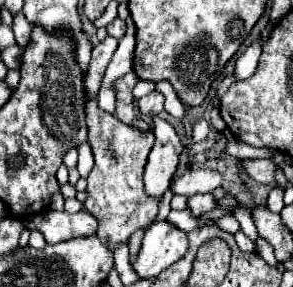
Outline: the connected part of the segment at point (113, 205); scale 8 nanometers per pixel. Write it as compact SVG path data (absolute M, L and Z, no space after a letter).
M87 100L85 114L89 126L89 144L95 156L95 166L87 176L85 210L91 212L99 222L97 238L107 242L107 248L115 248L117 244L127 242L131 232L137 228L147 228L147 224L151 224L157 216L159 200L149 198L143 192L143 168L155 136L153 132L135 130L115 116L103 112L97 106L97 100Z

